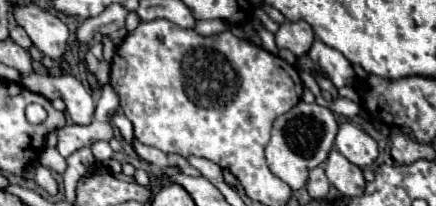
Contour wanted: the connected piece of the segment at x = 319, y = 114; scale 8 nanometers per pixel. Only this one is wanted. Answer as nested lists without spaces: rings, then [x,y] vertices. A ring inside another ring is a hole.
[[[300,100],[294,108],[274,120],[272,138],[266,146],[266,162],[270,166],[270,172],[282,182],[286,182],[292,190],[300,190],[308,180],[308,172],[328,158],[334,146],[336,132],[338,122],[330,108],[318,106],[316,102],[308,104]]]

